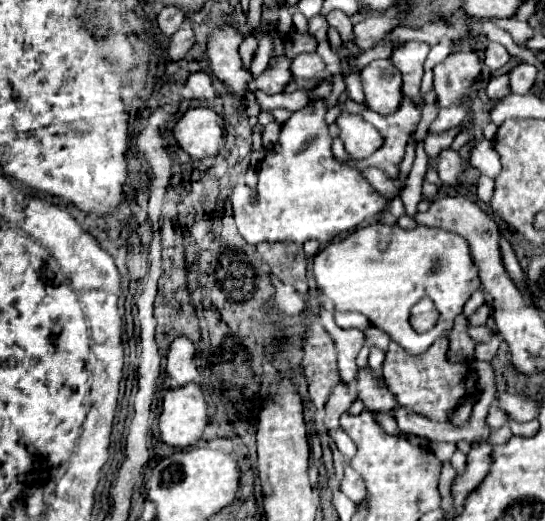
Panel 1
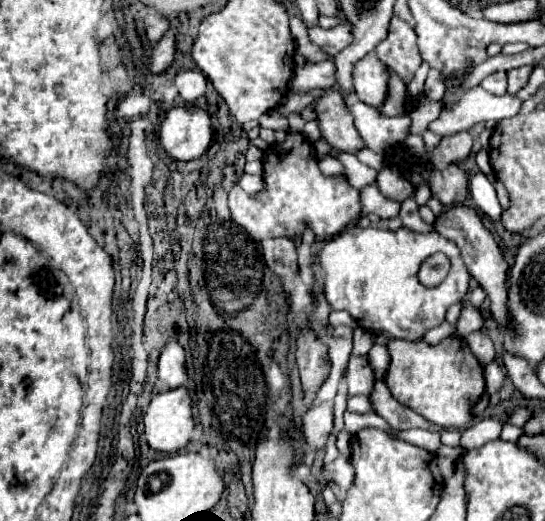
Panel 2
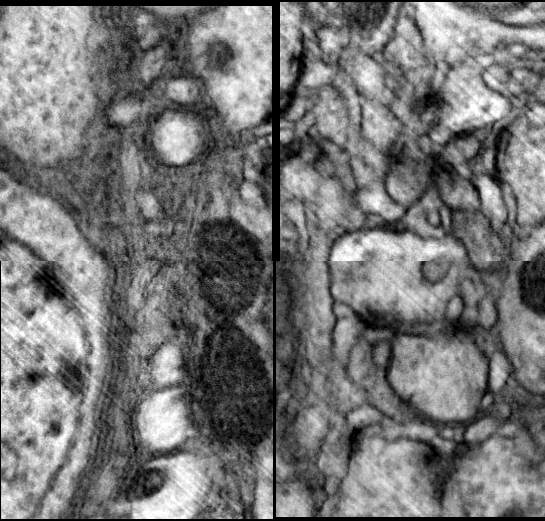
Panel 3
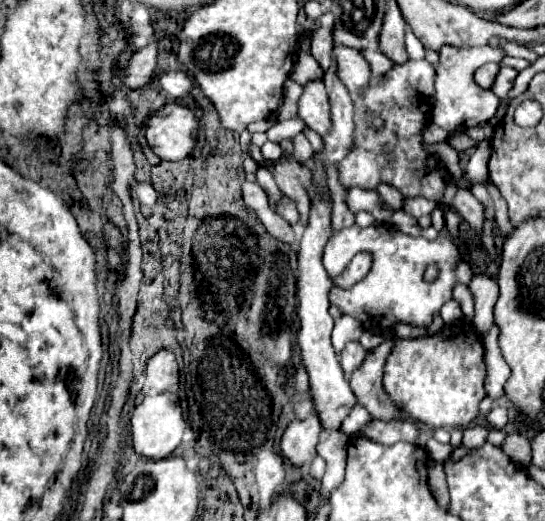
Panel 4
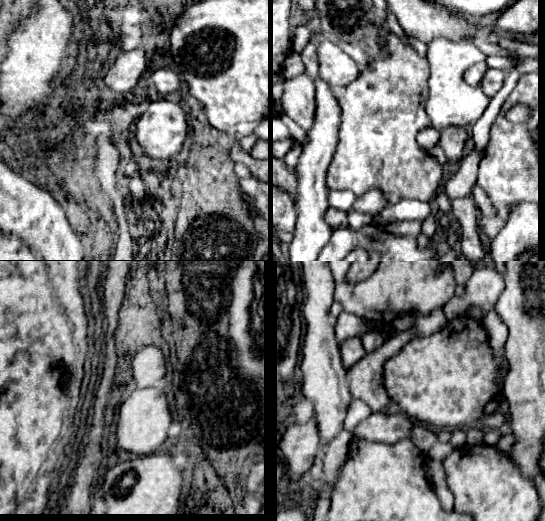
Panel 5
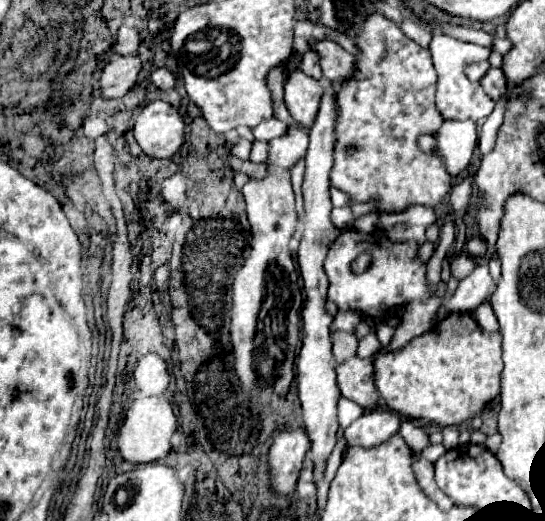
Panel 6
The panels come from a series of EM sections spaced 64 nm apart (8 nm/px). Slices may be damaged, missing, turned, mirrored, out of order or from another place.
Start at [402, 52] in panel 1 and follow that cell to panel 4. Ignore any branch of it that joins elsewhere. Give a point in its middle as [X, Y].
[392, 40]

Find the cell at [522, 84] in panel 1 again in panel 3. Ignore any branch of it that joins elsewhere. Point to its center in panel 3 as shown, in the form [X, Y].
[520, 78]

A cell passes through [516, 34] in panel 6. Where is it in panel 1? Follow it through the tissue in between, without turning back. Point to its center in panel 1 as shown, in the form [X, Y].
[478, 2]

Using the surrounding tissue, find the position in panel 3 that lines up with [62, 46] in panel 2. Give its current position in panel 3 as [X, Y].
[61, 51]

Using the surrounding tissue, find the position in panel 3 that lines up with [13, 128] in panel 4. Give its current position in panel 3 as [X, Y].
[12, 133]

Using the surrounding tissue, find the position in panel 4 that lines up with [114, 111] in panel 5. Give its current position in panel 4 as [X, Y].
[119, 112]

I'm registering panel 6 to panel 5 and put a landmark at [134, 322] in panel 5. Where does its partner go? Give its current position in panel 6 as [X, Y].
[143, 329]

